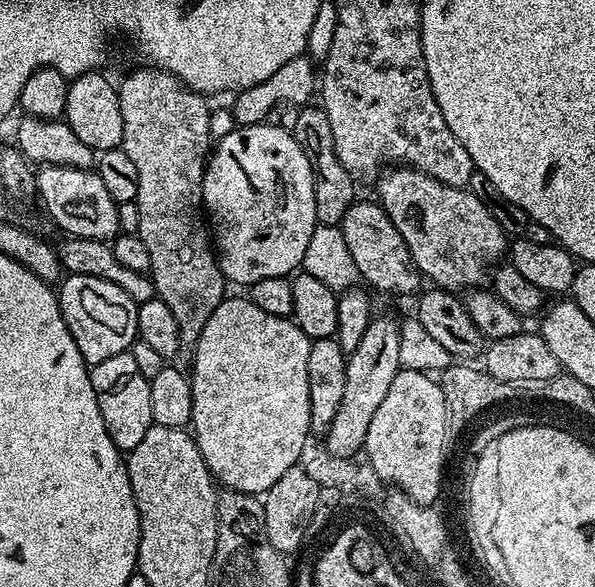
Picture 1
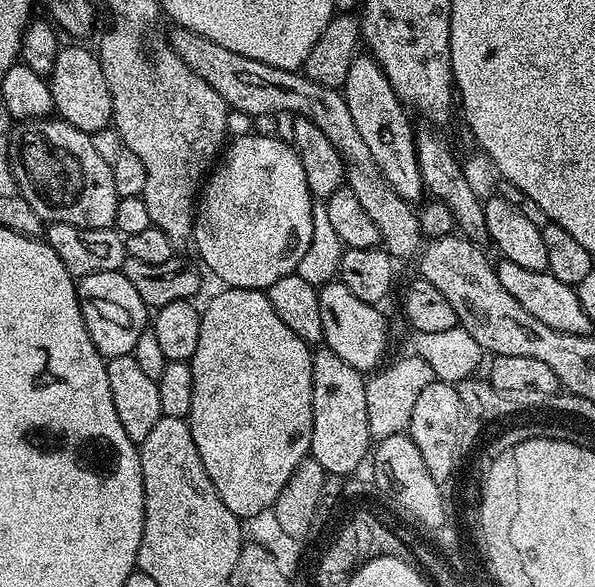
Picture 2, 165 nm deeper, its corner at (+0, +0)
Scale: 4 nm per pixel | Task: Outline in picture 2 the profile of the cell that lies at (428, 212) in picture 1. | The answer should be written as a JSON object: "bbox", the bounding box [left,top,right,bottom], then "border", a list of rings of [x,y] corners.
{"bbox":[342,54,426,202],"border":[[[356,54],[350,62],[349,73],[342,87],[346,106],[350,106],[354,126],[358,126],[358,134],[362,134],[378,170],[382,170],[382,178],[386,178],[386,182],[402,199],[416,202],[420,195],[425,195],[426,189],[418,170],[414,124],[408,121],[406,106],[396,97],[382,66],[378,66],[372,55],[363,55]]]}

